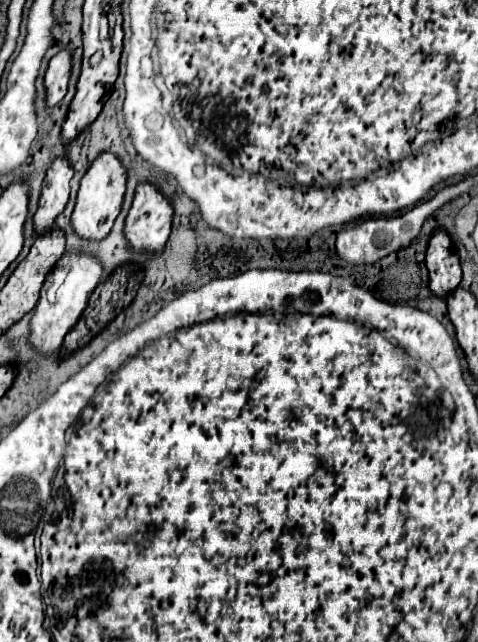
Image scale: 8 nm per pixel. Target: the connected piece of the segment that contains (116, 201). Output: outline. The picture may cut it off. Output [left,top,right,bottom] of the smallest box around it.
[70,152,126,242]

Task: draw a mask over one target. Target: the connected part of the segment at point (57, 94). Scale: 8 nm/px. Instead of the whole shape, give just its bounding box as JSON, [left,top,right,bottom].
[44,50,70,108]

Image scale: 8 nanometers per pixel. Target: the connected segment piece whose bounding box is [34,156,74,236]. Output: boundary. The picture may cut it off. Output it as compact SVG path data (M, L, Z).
M64 156L56 158L52 166L46 172L40 200L38 200L38 210L34 214L34 234L42 236L48 230L54 228L54 220L62 214L68 194L70 194L70 178L72 178L72 168Z

